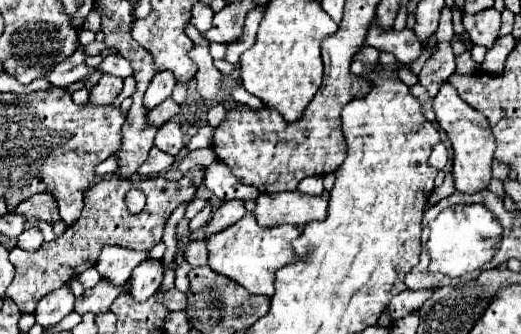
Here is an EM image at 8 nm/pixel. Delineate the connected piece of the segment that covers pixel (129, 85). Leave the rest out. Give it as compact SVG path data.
M126 77L124 79L124 89L122 89L122 93L114 99L114 105L120 105L124 99L128 99L132 93L136 91L136 79L134 77Z

